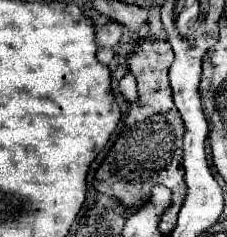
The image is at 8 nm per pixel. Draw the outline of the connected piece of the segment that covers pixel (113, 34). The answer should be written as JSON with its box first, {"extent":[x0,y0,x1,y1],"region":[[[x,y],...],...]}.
{"extent":[97,21,123,47],"region":[[[111,21],[97,29],[97,45],[99,47],[113,47],[123,37],[123,25],[117,21]]]}

